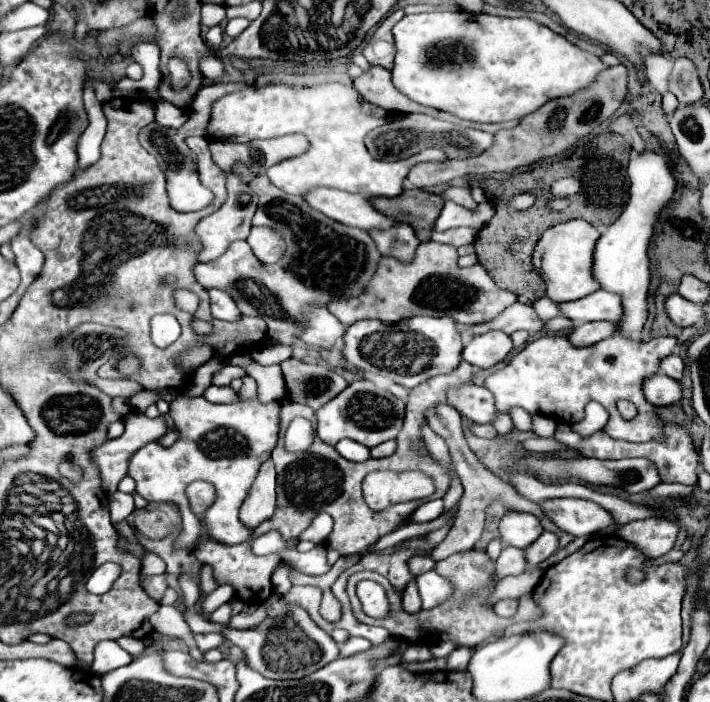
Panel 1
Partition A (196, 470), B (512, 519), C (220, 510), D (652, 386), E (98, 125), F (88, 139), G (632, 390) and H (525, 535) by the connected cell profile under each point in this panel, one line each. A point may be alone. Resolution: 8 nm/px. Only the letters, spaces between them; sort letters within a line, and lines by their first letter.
A C
B H
D
E F
G

